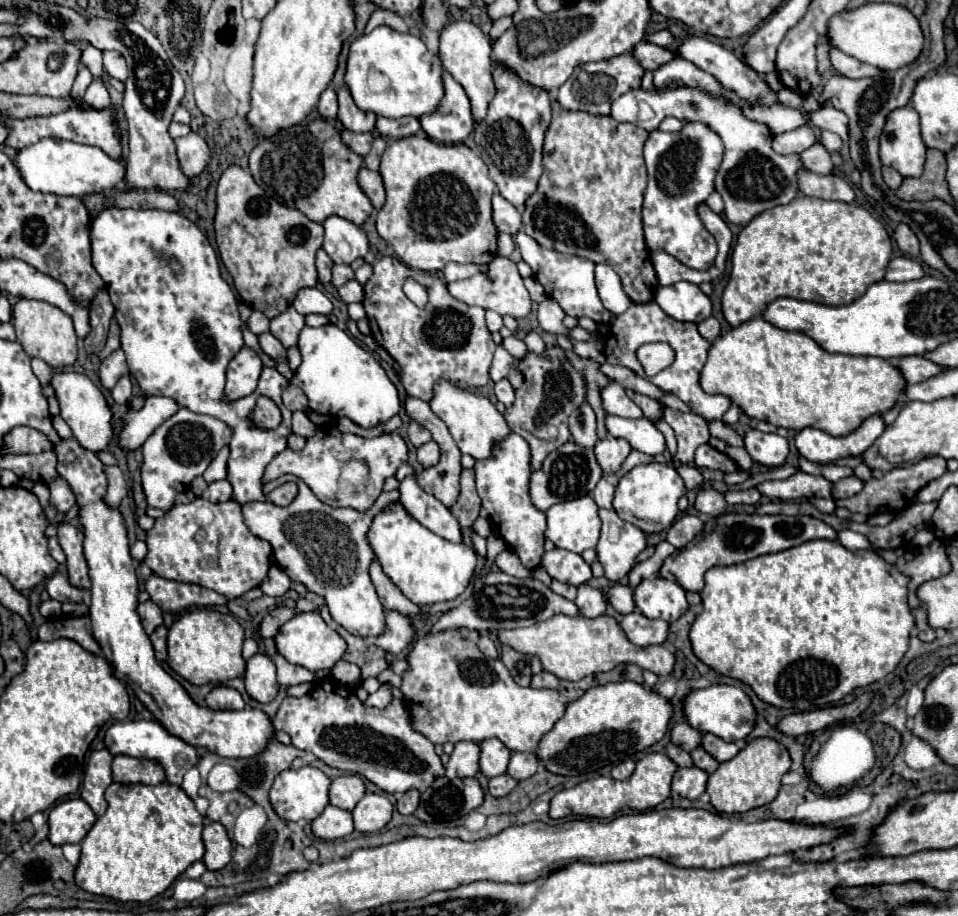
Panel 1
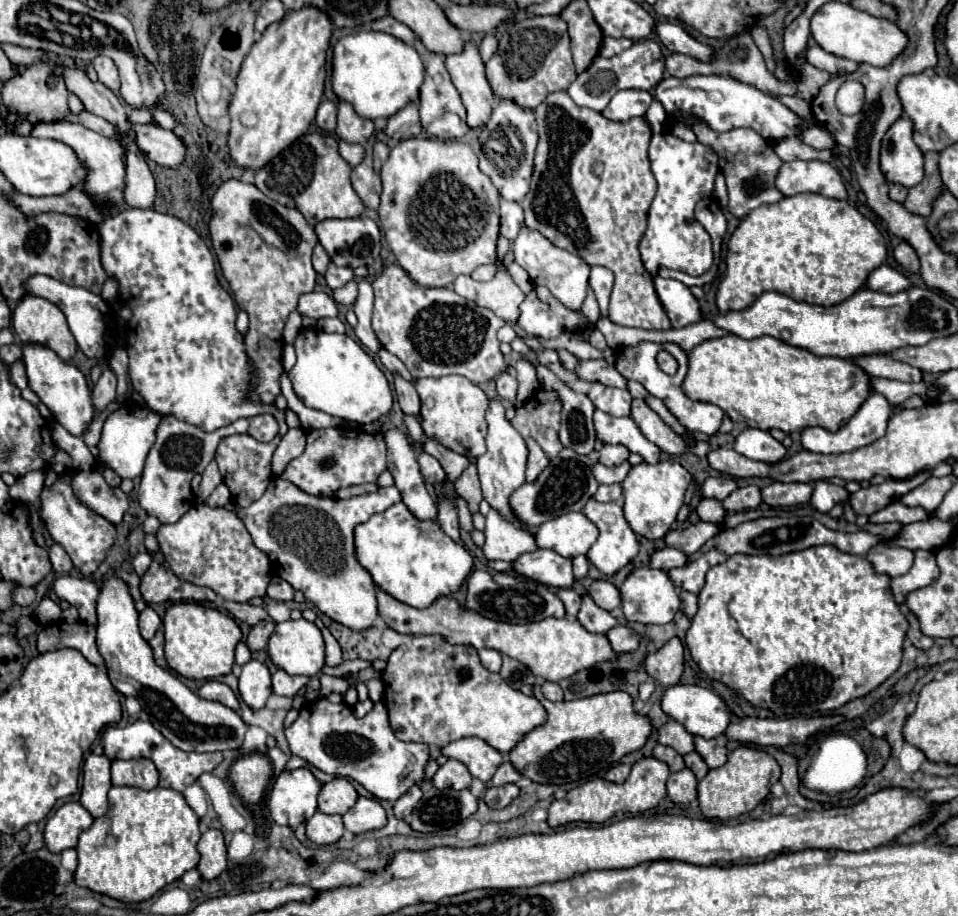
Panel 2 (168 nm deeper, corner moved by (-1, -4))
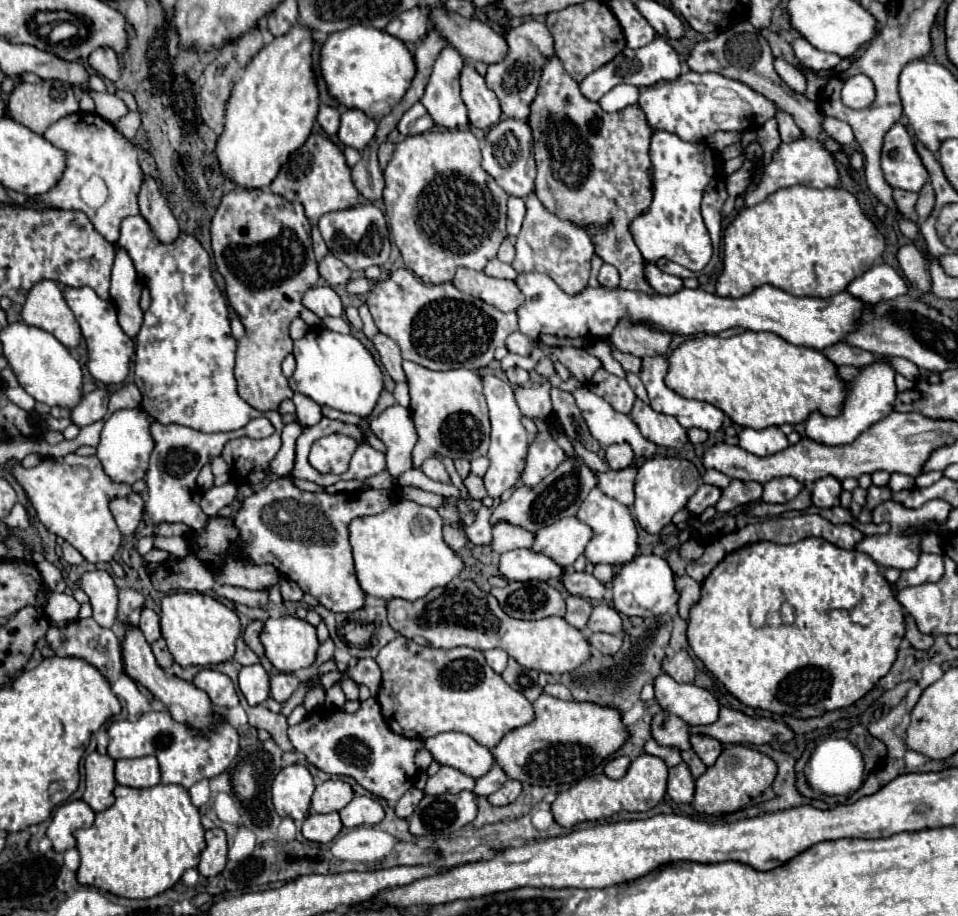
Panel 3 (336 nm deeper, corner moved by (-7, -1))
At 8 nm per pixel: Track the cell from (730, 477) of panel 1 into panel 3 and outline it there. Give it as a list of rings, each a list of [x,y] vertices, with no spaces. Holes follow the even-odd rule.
[[[700,484],[700,488],[696,490],[696,494],[688,500],[686,508],[692,516],[700,516],[708,506],[716,506],[716,502],[720,500],[722,490],[708,486],[708,484]]]

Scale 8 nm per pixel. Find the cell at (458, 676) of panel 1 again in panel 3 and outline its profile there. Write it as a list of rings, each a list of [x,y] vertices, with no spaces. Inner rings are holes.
[[[396,636],[392,642],[388,642],[376,656],[376,662],[382,670],[382,684],[380,692],[376,696],[382,716],[392,732],[402,734],[406,738],[418,738],[426,740],[430,736],[436,736],[440,732],[464,732],[472,736],[478,744],[486,748],[494,748],[500,738],[524,724],[530,724],[534,720],[532,704],[516,690],[512,690],[500,674],[496,674],[490,666],[486,666],[484,654],[474,648],[428,648],[414,644],[412,640],[404,636]]]

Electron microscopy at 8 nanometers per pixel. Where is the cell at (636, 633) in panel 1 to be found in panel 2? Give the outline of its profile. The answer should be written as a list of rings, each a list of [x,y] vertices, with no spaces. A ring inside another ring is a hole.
[[[628,625],[612,627],[606,637],[618,653],[632,653],[640,647],[640,633]]]

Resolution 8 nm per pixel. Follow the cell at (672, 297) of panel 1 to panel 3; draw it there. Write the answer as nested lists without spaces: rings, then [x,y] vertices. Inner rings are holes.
[[[644,264],[644,276],[646,282],[652,286],[652,290],[658,294],[674,294],[682,288],[682,280],[678,276],[670,276],[658,270],[654,264]]]

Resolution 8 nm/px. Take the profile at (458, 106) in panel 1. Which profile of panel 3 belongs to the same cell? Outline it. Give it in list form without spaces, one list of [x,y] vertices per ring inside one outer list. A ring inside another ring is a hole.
[[[452,46],[442,48],[432,76],[426,84],[424,98],[420,100],[426,104],[428,114],[434,118],[438,126],[448,130],[462,130],[468,126],[466,106],[460,100],[460,72],[464,66],[464,58]]]

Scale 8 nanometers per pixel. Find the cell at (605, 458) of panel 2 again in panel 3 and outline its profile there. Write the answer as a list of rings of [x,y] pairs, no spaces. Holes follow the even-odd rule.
[[[626,442],[624,444],[612,444],[606,448],[606,462],[612,470],[624,470],[632,464],[632,460],[634,460],[634,452]]]

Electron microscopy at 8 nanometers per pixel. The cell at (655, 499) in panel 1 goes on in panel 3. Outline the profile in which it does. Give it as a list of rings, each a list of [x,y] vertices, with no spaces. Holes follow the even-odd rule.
[[[650,458],[642,464],[636,476],[636,502],[634,502],[634,516],[638,524],[650,532],[656,534],[660,532],[666,524],[670,524],[672,516],[682,510],[688,502],[688,498],[698,490],[698,470],[692,462],[680,460],[680,458]]]

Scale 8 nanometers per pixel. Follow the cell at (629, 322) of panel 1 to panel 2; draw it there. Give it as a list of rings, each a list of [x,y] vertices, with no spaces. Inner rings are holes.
[[[640,341],[638,345],[634,347],[620,347],[616,349],[616,369],[626,377],[626,379],[632,379],[632,381],[638,381],[642,383],[650,395],[662,399],[666,403],[666,407],[678,417],[678,421],[690,431],[690,433],[706,433],[706,435],[714,435],[722,423],[722,417],[724,417],[724,411],[718,407],[718,405],[712,405],[712,403],[700,403],[700,401],[692,401],[690,397],[686,397],[686,393],[682,391],[682,381],[684,377],[688,375],[688,351],[684,351],[680,345],[668,341],[668,343],[652,343],[652,341]],[[660,349],[666,349],[668,353],[672,353],[678,361],[678,371],[674,375],[666,375],[664,371],[658,369],[656,365],[656,353]]]

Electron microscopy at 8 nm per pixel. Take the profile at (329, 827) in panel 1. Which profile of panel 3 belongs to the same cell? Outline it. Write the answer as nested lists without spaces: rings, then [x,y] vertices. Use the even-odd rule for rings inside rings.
[[[310,812],[302,824],[302,836],[318,844],[332,842],[340,830],[342,830],[342,822],[340,822],[338,812],[330,812],[330,814]]]

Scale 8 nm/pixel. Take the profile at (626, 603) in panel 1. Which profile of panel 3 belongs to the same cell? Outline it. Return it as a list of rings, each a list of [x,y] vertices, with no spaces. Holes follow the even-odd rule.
[[[566,568],[566,574],[562,574],[560,582],[566,588],[566,592],[572,596],[582,596],[582,598],[590,598],[590,600],[604,598],[604,590],[606,590],[604,584],[598,582],[588,572],[576,572],[576,570]]]

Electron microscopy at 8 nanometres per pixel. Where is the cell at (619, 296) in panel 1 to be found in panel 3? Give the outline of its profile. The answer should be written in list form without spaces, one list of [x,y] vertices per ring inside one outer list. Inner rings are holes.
[[[602,264],[600,268],[600,274],[598,274],[598,282],[606,288],[616,288],[618,282],[620,282],[620,276],[618,276],[618,270],[612,266],[612,264]]]

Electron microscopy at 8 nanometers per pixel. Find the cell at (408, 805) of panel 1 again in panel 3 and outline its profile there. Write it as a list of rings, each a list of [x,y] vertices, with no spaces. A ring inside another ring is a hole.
[[[410,788],[398,802],[396,802],[396,814],[398,814],[398,818],[408,818],[412,812],[414,812],[414,808],[418,806],[418,802],[424,798],[424,792],[422,790],[418,790],[418,788]]]

